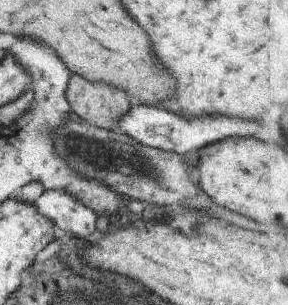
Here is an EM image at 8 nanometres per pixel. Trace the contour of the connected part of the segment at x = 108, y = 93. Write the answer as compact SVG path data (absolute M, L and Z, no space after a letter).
M75 73L70 74L64 95L73 114L77 114L87 124L108 131L118 131L118 120L130 111L125 94L121 94L119 90L111 89L110 86L85 80Z

